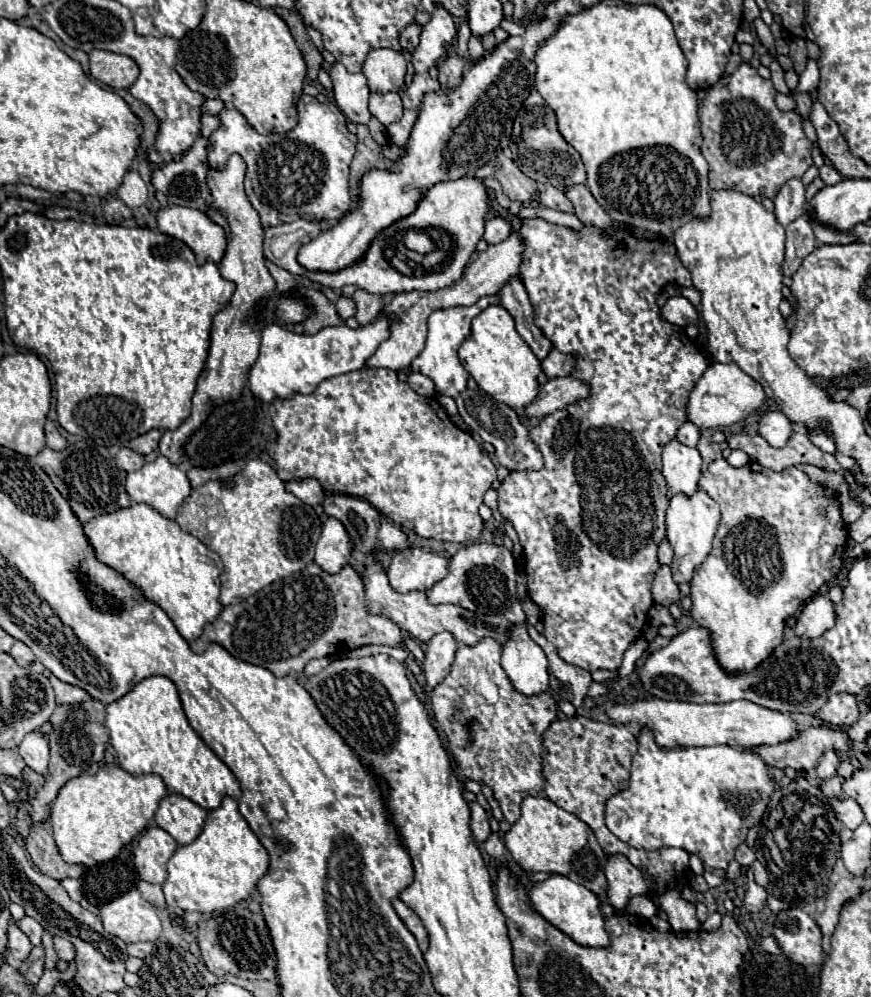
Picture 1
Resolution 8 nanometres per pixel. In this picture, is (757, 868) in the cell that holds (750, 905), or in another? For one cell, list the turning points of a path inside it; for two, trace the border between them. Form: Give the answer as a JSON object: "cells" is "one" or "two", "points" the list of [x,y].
{"cells":"two","points":[[750,867],[751,871],[753,871],[753,875],[755,876],[755,881],[761,887],[766,888]]}

